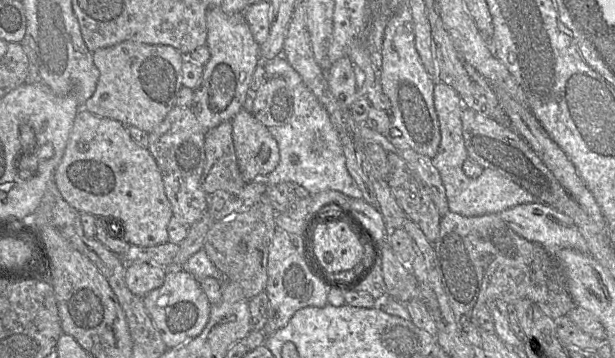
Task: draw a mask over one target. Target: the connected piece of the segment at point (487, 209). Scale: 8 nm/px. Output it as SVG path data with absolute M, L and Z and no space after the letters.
M436 82L433 89L433 103L439 121L441 140L438 152L431 161L439 172L451 212L474 217L499 214L501 211L516 205L537 202L529 192L493 170L484 169L477 178L467 177L462 169L468 156L462 136L461 114L464 106L461 99L450 86L443 82Z

